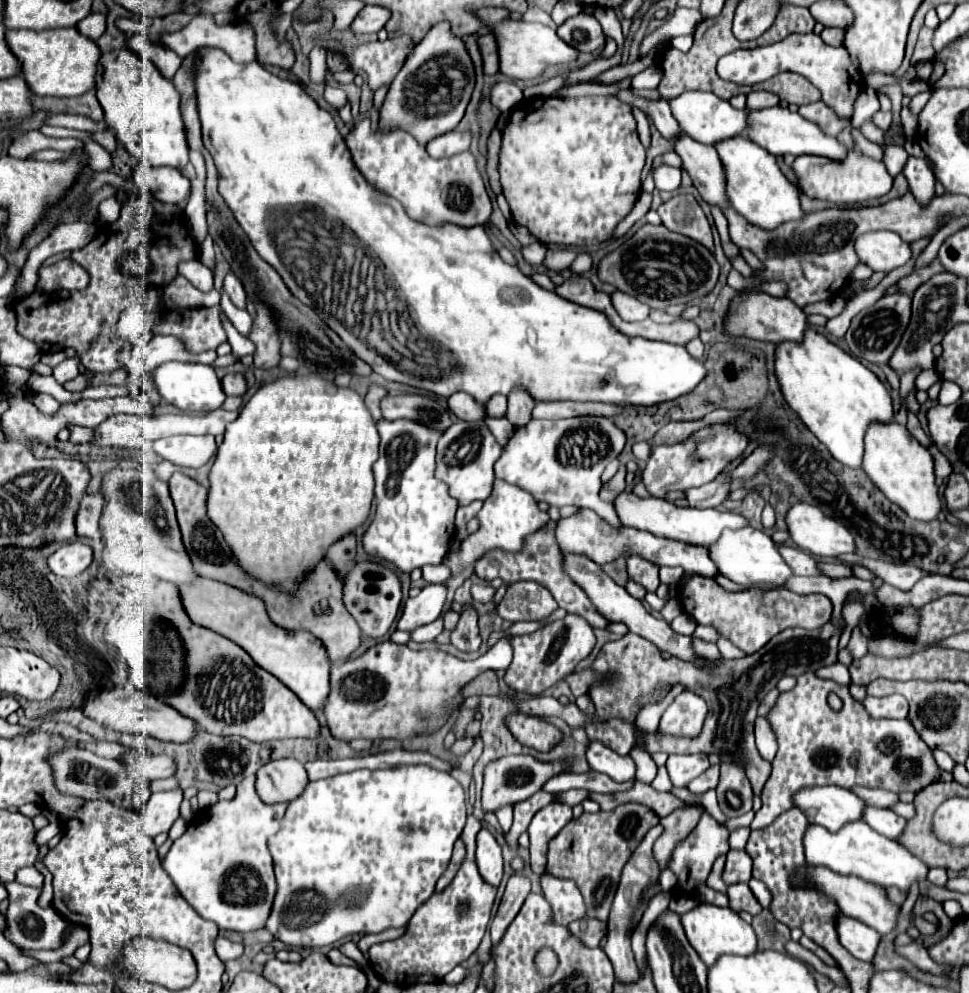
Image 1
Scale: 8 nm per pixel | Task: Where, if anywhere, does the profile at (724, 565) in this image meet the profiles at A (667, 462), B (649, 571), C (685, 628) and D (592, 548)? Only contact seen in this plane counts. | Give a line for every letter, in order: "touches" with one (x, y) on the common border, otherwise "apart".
A: apart
B: apart
C: apart
D: touches (711, 560)

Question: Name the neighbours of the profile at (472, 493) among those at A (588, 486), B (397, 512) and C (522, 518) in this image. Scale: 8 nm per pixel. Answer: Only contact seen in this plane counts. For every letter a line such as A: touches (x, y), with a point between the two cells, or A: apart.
A: touches (495, 462)
B: touches (441, 480)
C: touches (490, 491)

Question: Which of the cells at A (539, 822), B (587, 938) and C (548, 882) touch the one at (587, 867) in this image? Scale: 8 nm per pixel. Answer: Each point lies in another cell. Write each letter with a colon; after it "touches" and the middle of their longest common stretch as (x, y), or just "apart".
A: touches (551, 840)
B: touches (595, 919)
C: touches (575, 885)

